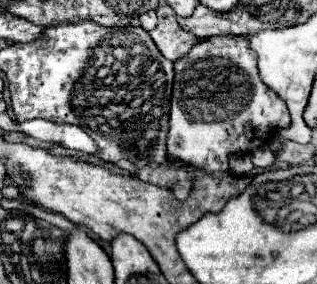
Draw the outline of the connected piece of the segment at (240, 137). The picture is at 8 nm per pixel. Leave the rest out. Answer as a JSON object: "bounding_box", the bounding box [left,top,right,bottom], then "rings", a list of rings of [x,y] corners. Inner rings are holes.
{"bounding_box":[168,36,290,174],"rings":[[[210,36],[190,48],[184,58],[174,62],[174,88],[170,106],[170,132],[168,132],[168,152],[186,164],[202,168],[206,174],[228,170],[228,158],[232,154],[250,154],[262,148],[270,134],[278,128],[290,126],[290,112],[286,102],[270,90],[256,66],[256,54],[250,48],[248,36]]]}

